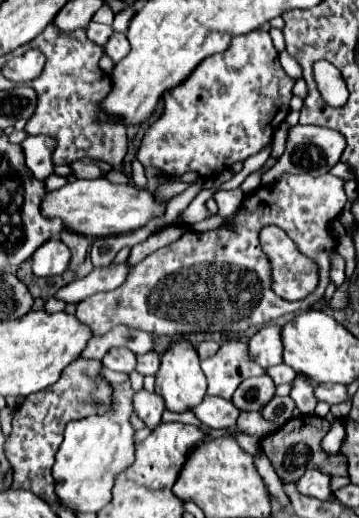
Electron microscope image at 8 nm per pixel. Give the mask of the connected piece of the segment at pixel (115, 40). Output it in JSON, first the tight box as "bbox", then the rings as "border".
{"bbox":[106,33,130,63],"border":[[[114,33],[106,45],[106,53],[110,55],[110,59],[114,63],[120,61],[124,55],[128,55],[128,49],[130,49],[130,45],[128,45],[128,39],[124,33]]]}

